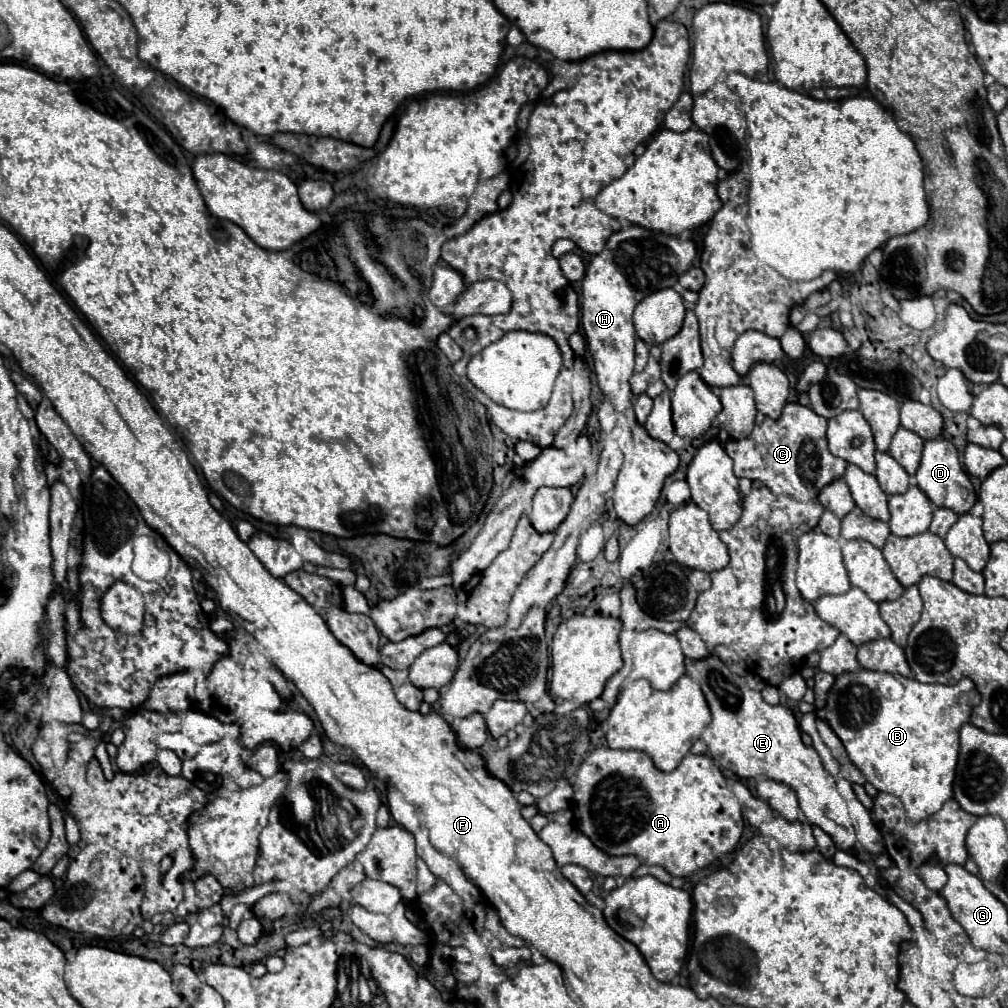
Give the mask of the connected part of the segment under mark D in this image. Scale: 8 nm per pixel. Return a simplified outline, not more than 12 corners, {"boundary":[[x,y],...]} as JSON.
{"boundary":[[944,437],[924,441],[918,487],[956,513],[976,503],[958,449]]}

